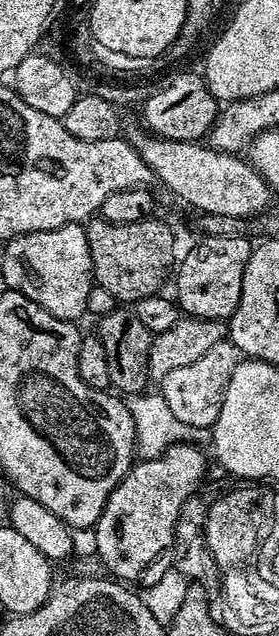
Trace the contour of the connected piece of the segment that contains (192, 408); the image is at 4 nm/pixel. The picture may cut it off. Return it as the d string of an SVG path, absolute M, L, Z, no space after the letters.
M223 340L204 354L199 360L187 364L183 368L175 368L165 378L160 379L159 392L171 412L183 424L195 428L211 428L219 416L219 408L223 408L223 396L227 392L227 386L231 380L231 374L243 360L243 355L237 349L234 342Z

